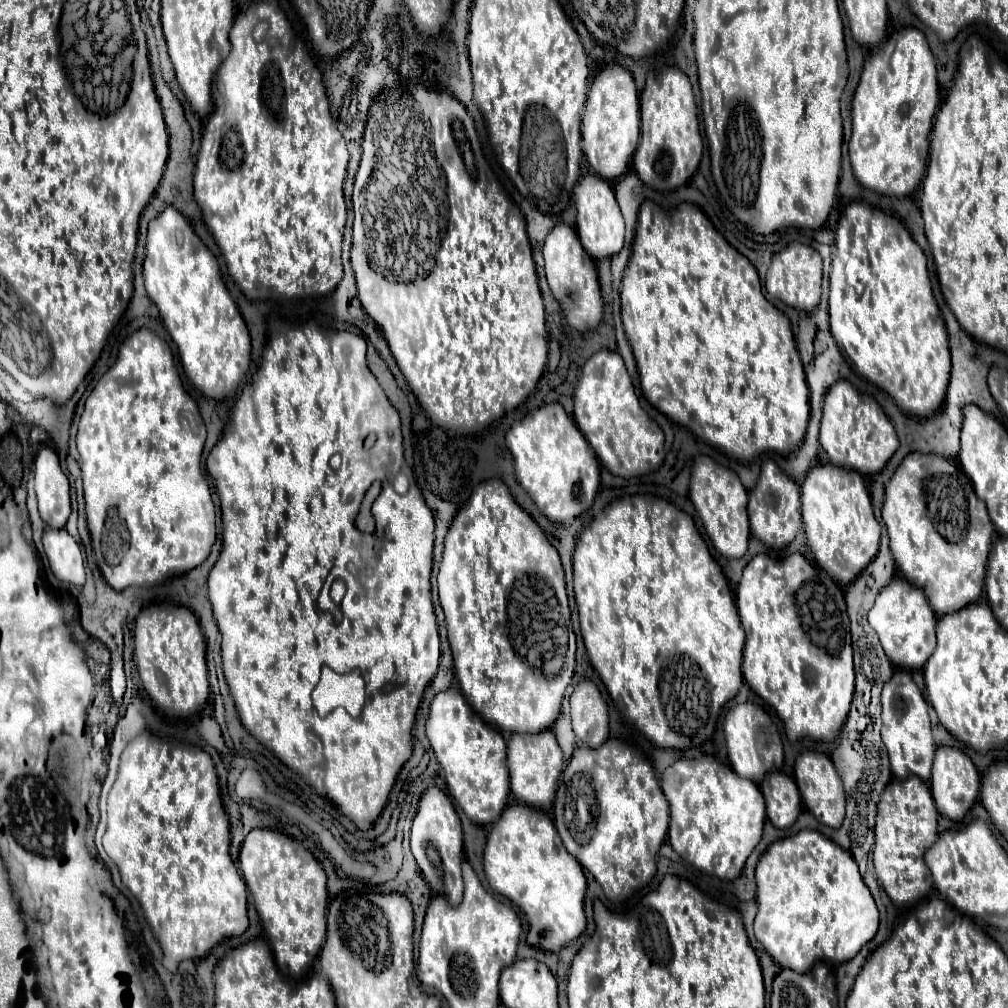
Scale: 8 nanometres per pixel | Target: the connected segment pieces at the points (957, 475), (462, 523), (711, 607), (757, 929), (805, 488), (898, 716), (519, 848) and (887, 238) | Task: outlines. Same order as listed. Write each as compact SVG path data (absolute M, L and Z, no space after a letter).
M910 453L884 489L884 523L898 573L922 587L936 615L954 613L980 599L994 525L964 471L946 457Z
M490 479L482 485L478 485L474 489L470 501L456 513L456 517L448 529L448 535L446 535L446 549L444 549L440 571L438 571L438 595L440 595L440 603L442 603L442 609L446 615L446 629L448 629L448 641L450 641L452 657L454 657L456 680L462 693L466 695L466 701L472 705L472 709L488 725L500 727L500 731L506 731L506 733L540 733L542 729L552 727L560 715L564 691L570 685L572 675L574 675L574 653L576 653L576 637L574 637L574 629L572 629L572 621L570 621L564 569L562 569L562 561L558 557L558 551L548 543L540 525L516 503L510 489L500 479Z
M660 497L617 498L584 527L572 561L588 657L624 717L662 749L696 747L710 739L722 707L742 685L744 629L728 581L700 537L694 519Z
M800 831L792 837L774 841L756 865L756 879L758 915L754 921L754 935L782 967L806 973L814 965L814 957L824 957L834 963L850 961L878 931L880 915L874 897L858 871L858 863L848 851L816 831Z
M830 463L816 465L802 483L800 499L802 499L802 525L806 531L808 547L812 551L814 561L842 585L850 583L874 559L874 555L878 553L878 547L880 547L880 525L874 519L870 493L864 485L862 475L858 471L834 467Z
M896 671L892 679L884 685L882 691L882 741L890 755L892 773L896 777L918 775L924 781L930 779L932 757L934 757L934 739L932 739L932 723L928 715L928 703L912 681L910 673Z
M510 803L490 829L484 849L484 871L490 887L514 901L528 915L530 945L558 951L586 929L584 871L580 863L560 847L558 831L546 813L530 809L530 805Z
M864 201L846 203L836 227L830 271L830 331L850 367L884 389L902 411L916 417L928 417L942 407L952 359L946 323L932 293L926 257L898 217L886 215Z

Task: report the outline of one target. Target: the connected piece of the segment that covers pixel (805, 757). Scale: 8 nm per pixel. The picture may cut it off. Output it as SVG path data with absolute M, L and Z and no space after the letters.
M806 749L794 763L794 779L798 783L800 795L804 805L808 807L808 811L814 813L814 817L828 825L828 827L840 827L844 821L844 807L846 807L846 797L844 797L844 787L842 781L834 769L834 763L830 761L828 755L824 753L816 753Z

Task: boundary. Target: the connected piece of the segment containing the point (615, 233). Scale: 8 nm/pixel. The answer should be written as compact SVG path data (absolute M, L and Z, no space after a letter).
M586 173L578 179L578 183L574 187L574 203L576 203L576 211L578 211L578 215L576 215L578 229L576 231L578 231L578 237L584 245L584 249L588 251L588 255L596 261L616 255L624 245L626 229L624 229L624 217L622 217L622 211L616 201L612 185L594 173Z

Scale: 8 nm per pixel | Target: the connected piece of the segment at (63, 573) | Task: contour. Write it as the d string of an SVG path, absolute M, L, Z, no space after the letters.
M46 529L44 531L44 551L50 561L54 575L60 581L68 581L74 585L84 585L86 571L80 545L66 529Z

